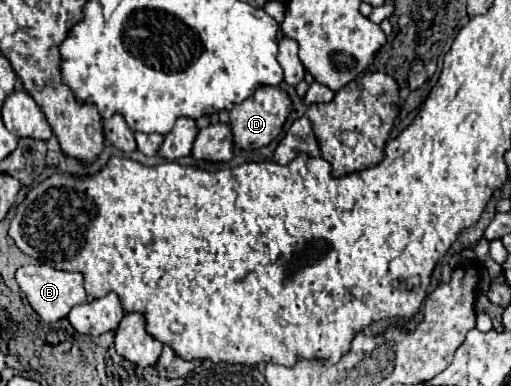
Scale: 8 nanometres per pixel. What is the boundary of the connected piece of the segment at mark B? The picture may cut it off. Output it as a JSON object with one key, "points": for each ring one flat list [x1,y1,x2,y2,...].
{"points":[[24,265,16,271,16,281,20,289,26,293,28,303,32,309,40,315,42,321,54,323,58,319,64,319,74,305,80,305,86,301,86,291,84,291,84,277,80,273,68,273,68,271,58,271,48,265]]}

